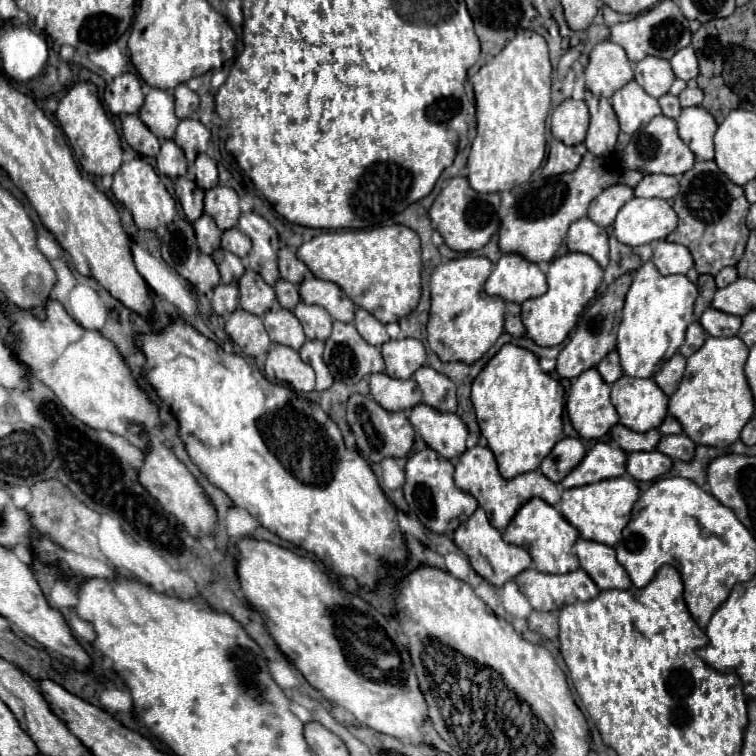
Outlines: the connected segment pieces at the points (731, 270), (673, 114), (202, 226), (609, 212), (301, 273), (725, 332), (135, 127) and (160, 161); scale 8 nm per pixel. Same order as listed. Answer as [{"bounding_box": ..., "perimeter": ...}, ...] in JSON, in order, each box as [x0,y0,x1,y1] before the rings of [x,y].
[{"bounding_box":[715,266,739,288],"perimeter":[[[727,266],[727,268],[723,268],[723,270],[715,276],[715,282],[717,282],[717,286],[719,286],[719,288],[723,288],[723,286],[727,286],[727,284],[735,282],[737,278],[739,278],[737,268],[735,268],[735,266]]]},{"bounding_box":[659,94,681,118],"perimeter":[[[665,94],[659,98],[659,104],[661,104],[661,110],[665,116],[669,118],[677,118],[681,114],[681,104],[679,104],[679,98],[673,96],[673,94]]]},{"bounding_box":[193,214,221,254],"perimeter":[[[203,214],[199,220],[193,222],[195,234],[197,234],[197,244],[205,254],[211,254],[213,250],[219,248],[221,244],[221,230],[215,226],[215,220],[211,216]]]},{"bounding_box":[587,184,633,228],"perimeter":[[[627,184],[609,186],[609,188],[605,188],[605,190],[589,204],[587,216],[589,216],[595,224],[607,228],[609,224],[613,224],[619,208],[621,208],[625,202],[629,202],[631,198],[633,198],[633,188],[629,188]]]},{"bounding_box":[279,246,307,284],"perimeter":[[[283,246],[279,250],[279,274],[281,274],[283,280],[299,284],[305,278],[305,274],[307,274],[307,266],[295,256],[293,250]]]},{"bounding_box":[699,308,741,336],"perimeter":[[[707,308],[703,312],[703,316],[699,318],[699,322],[709,336],[735,336],[741,326],[739,316],[731,316],[731,314],[719,312],[715,308]]]},{"bounding_box":[121,116,159,156],"perimeter":[[[125,116],[121,124],[123,138],[127,144],[137,150],[143,156],[157,156],[159,152],[159,140],[157,136],[139,120],[139,116]]]},{"bounding_box":[157,140,187,178],"perimeter":[[[175,140],[161,142],[161,152],[157,156],[157,170],[169,178],[177,178],[187,172],[187,160],[183,156],[183,150],[175,144]]]}]

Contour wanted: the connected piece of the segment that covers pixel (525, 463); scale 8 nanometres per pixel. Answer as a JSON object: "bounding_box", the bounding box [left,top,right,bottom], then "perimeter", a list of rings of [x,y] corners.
{"bounding_box":[471,344,563,478],"perimeter":[[[505,344],[473,380],[471,402],[481,434],[493,450],[503,478],[537,470],[541,460],[563,438],[563,386],[541,370],[539,358],[521,346]]]}

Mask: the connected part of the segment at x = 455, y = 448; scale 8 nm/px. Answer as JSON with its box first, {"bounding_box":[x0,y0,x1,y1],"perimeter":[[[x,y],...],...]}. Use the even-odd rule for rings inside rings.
{"bounding_box":[409,404,467,460],"perimeter":[[[417,404],[409,410],[409,420],[423,436],[429,448],[447,460],[455,460],[465,452],[467,426],[457,414],[439,412],[427,404]]]}

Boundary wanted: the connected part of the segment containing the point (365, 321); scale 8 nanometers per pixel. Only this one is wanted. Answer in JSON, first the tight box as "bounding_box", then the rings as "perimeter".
{"bounding_box":[353,308,389,346],"perimeter":[[[357,308],[355,310],[355,320],[353,320],[357,332],[363,336],[363,340],[367,340],[373,346],[381,346],[389,340],[389,334],[385,332],[385,326],[367,310]]]}

